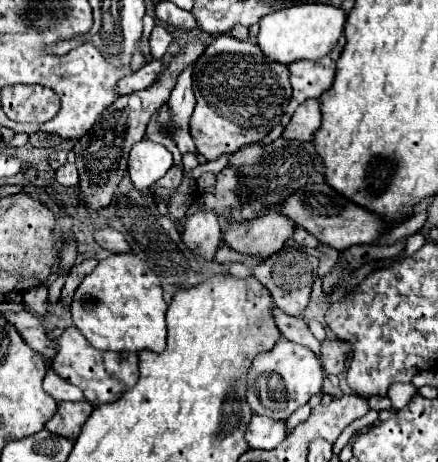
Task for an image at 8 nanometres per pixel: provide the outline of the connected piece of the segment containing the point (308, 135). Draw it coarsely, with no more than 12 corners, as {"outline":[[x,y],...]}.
{"outline":[[321,103],[297,107],[283,131],[285,139],[313,141],[321,127]]}

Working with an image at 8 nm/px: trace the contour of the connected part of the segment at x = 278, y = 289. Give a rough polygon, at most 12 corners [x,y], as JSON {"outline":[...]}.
{"outline":[[285,245],[253,269],[283,313],[309,305],[317,257]]}

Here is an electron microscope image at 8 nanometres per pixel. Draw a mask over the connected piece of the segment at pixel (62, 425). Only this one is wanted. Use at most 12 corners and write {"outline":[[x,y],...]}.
{"outline":[[61,401],[45,429],[75,441],[91,415],[89,401]]}

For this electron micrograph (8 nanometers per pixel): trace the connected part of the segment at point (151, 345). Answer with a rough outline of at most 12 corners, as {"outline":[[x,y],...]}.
{"outline":[[135,253],[85,275],[73,325],[93,347],[167,339],[157,275]]}

